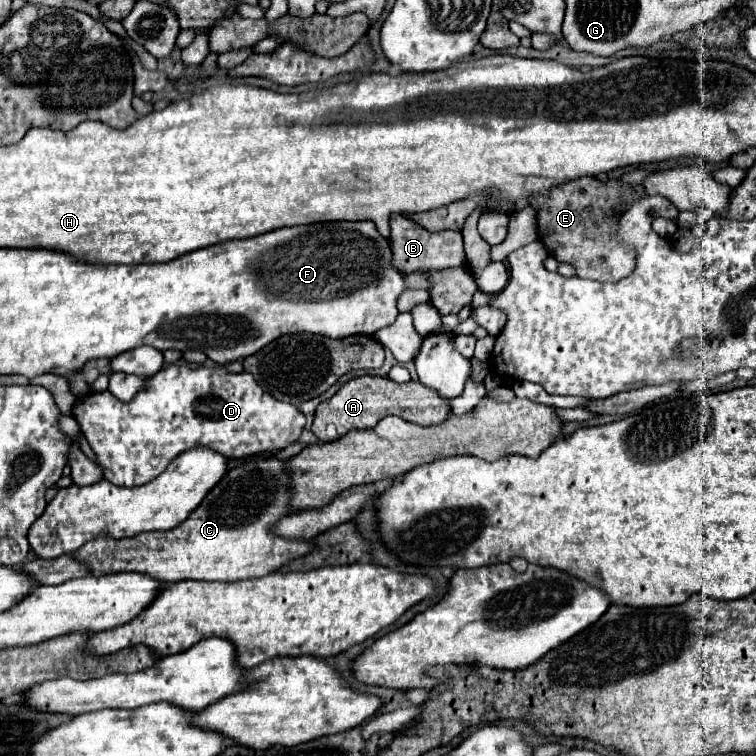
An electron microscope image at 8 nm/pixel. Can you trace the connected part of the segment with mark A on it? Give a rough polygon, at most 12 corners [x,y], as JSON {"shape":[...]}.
{"shape":[[359,376],[321,402],[313,434],[333,442],[395,414],[441,424],[449,400],[419,380]]}

